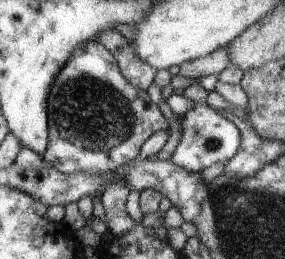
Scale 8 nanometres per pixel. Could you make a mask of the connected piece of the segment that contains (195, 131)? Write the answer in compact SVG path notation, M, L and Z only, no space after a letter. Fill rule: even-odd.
M196 103L182 116L181 130L180 142L171 160L191 172L201 173L213 164L232 160L240 150L242 139L237 126L205 103Z

